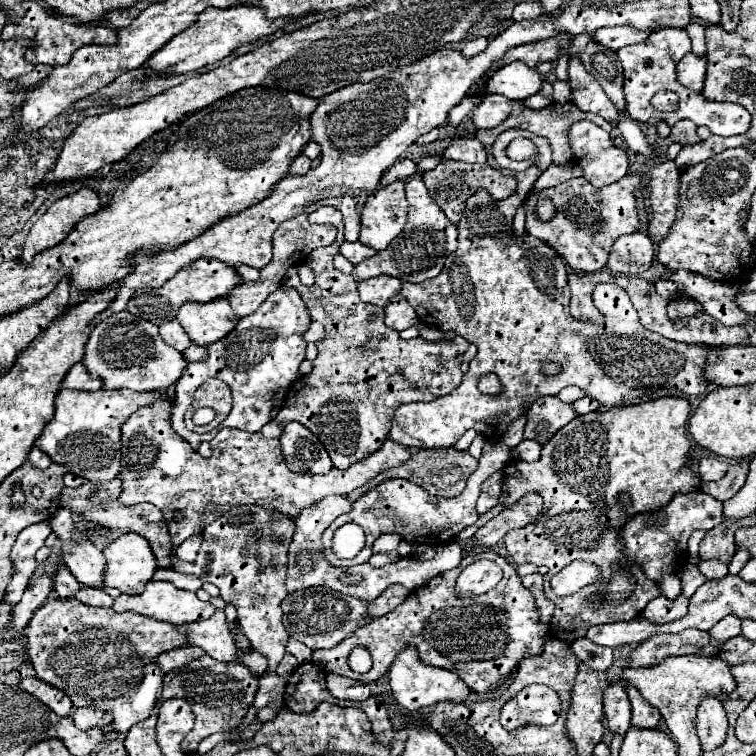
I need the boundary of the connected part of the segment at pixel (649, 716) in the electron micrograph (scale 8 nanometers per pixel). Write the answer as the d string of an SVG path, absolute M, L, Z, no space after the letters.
M627 686L627 694L633 706L633 726L635 728L657 728L661 714L659 710L655 710L651 704L647 704L643 700L643 696L639 694L639 690L635 690L635 686Z

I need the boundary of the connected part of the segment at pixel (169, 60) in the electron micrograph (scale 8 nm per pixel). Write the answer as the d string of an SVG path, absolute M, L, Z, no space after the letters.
M229 6L229 8L207 8L205 12L199 14L197 22L191 24L187 30L183 30L181 34L177 34L175 38L171 38L163 50L159 50L157 54L151 56L151 62L147 62L147 70L163 70L167 74L185 74L185 72L193 72L199 70L207 64L215 64L219 60L223 60L225 56L229 56L231 52L235 52L239 46L251 44L263 36L269 36L281 28L285 28L289 22L293 22L293 18L277 18L277 20L269 20L265 16L265 10L259 6Z

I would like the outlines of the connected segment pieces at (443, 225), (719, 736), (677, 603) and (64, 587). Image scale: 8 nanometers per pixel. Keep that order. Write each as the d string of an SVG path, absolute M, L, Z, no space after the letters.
M419 176L407 178L405 192L409 202L409 214L403 232L387 246L387 250L381 250L371 260L355 266L355 276L359 280L379 274L391 274L401 282L425 282L435 278L441 272L445 258L457 250L457 226L453 226L443 214L443 210L435 204L435 200L429 198L423 180Z
M705 698L699 706L699 720L697 720L697 730L699 730L697 736L701 742L701 750L717 750L725 742L728 726L727 715L720 701L715 698Z
M683 594L677 600L667 600L667 598L659 596L645 606L643 618L647 618L649 622L655 622L655 624L675 622L687 614L687 606L689 606L689 600Z
M61 566L61 568L57 570L57 574L55 574L53 580L55 580L55 592L57 592L59 598L75 598L77 590L81 588L79 582L75 580L75 576L69 574L67 566L65 566L65 568Z

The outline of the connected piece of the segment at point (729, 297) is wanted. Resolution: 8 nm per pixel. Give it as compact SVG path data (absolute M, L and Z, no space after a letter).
M673 270L667 274L667 280L675 282L681 294L695 298L709 316L717 318L725 326L743 324L751 318L751 314L741 312L735 304L735 290L731 290L731 284L715 282L699 274L691 274L689 270Z

